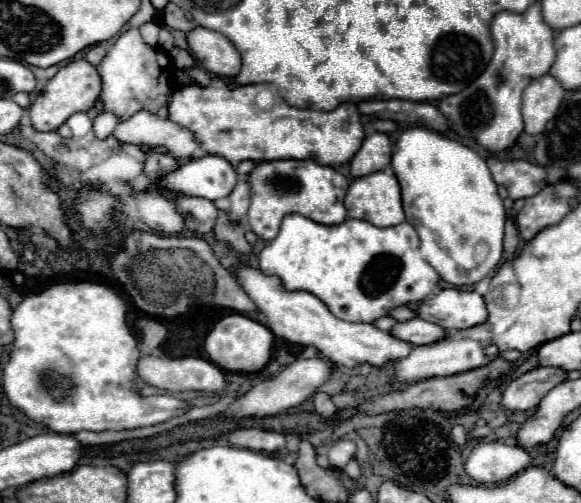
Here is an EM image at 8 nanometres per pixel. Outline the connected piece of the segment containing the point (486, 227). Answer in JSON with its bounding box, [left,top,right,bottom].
[392,127,506,287]

